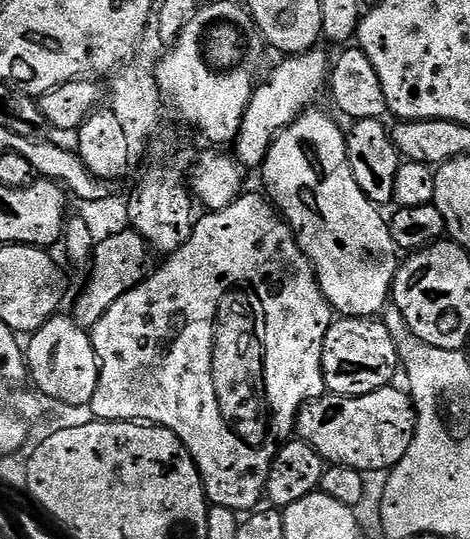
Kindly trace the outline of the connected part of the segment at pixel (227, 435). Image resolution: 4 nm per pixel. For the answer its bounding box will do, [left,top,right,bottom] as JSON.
[88,192,336,515]

